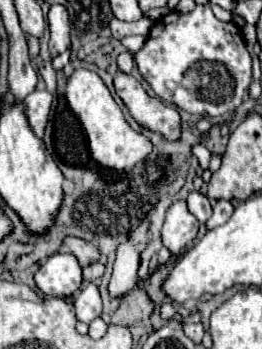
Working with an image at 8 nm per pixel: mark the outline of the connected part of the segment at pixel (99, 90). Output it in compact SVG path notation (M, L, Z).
M86 69L74 71L72 77L68 79L66 99L68 99L70 109L78 115L86 131L88 143L90 143L92 159L100 167L116 169L116 171L130 171L136 163L144 161L152 153L152 141L128 125L120 107L112 99L108 87L102 83L102 79L94 71L86 71Z

